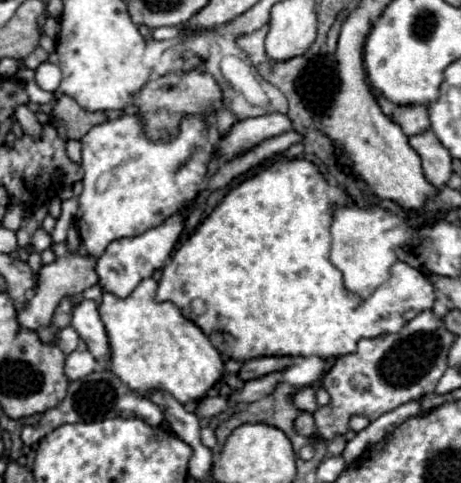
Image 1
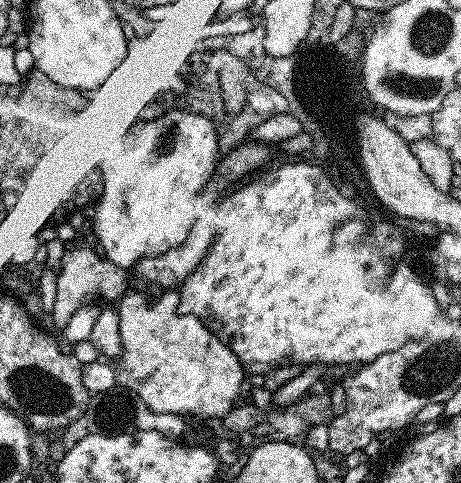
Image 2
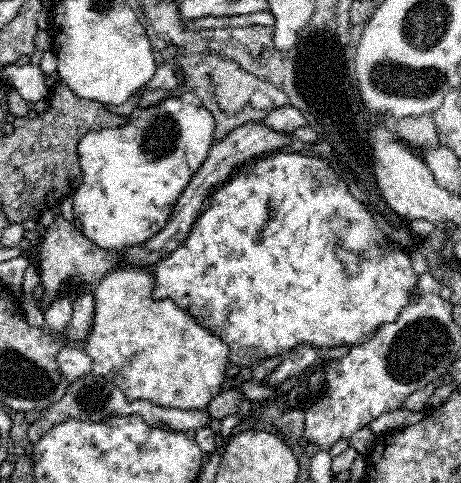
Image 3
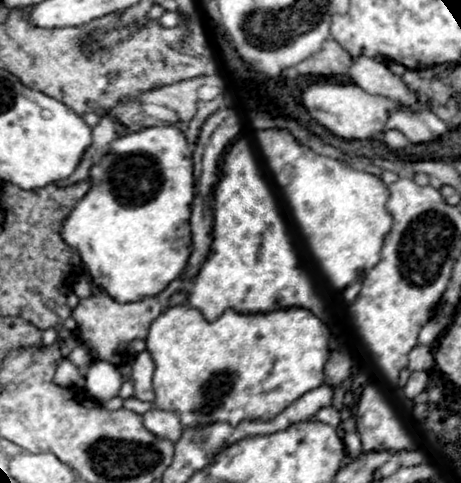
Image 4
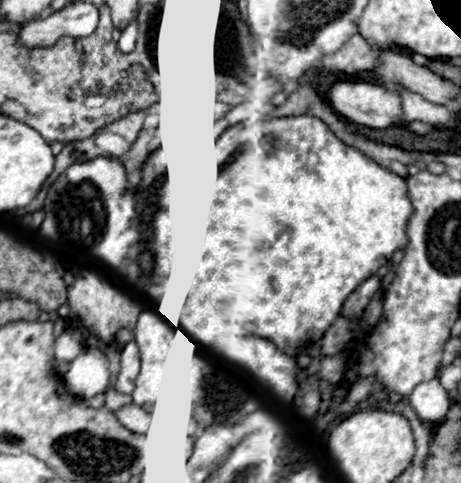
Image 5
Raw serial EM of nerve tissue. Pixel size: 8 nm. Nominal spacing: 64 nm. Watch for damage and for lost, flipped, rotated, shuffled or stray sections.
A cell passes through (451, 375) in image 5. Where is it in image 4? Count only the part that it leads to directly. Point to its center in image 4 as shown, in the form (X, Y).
(417, 384)

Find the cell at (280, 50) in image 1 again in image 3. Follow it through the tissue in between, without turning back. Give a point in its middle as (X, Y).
(294, 10)

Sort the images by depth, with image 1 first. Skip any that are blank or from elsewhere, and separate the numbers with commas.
1, 2, 3, 4, 5

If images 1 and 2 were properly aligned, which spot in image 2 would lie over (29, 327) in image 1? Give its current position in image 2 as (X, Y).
(47, 338)

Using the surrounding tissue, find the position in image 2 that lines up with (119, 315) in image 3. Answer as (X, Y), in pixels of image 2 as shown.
(142, 330)

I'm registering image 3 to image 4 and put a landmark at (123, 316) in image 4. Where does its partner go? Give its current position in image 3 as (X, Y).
(86, 251)

